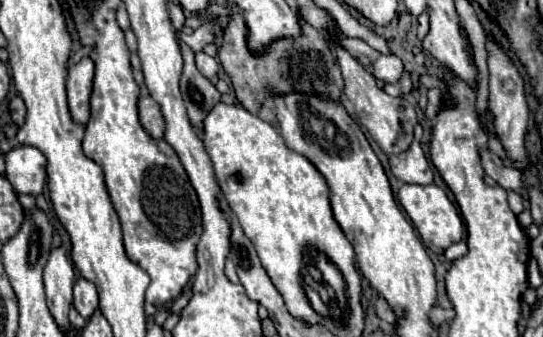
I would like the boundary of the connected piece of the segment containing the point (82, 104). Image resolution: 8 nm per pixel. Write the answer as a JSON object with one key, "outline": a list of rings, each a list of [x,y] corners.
{"outline":[[[81,58],[75,66],[69,68],[67,76],[67,98],[69,98],[69,110],[73,120],[87,124],[89,120],[89,100],[93,90],[93,78],[95,78],[95,64],[91,58]]]}

